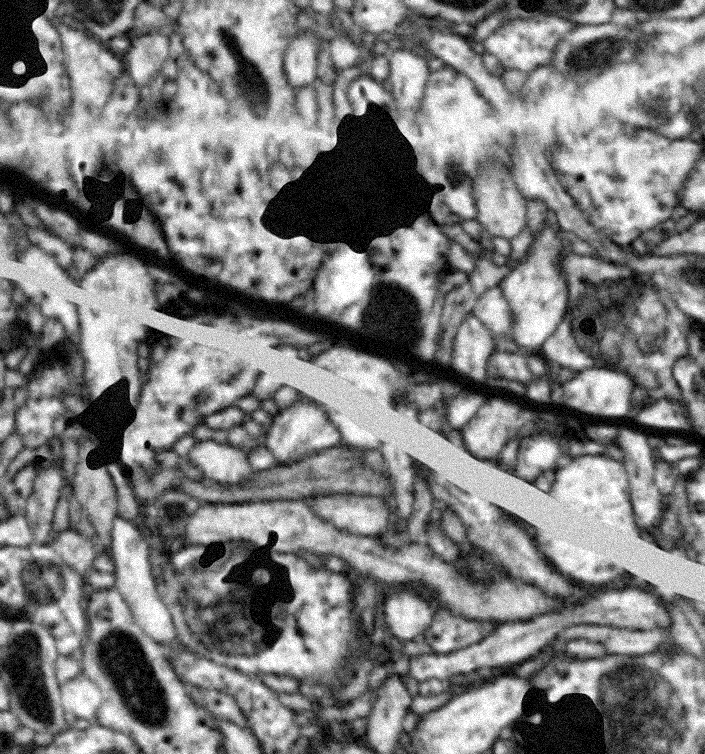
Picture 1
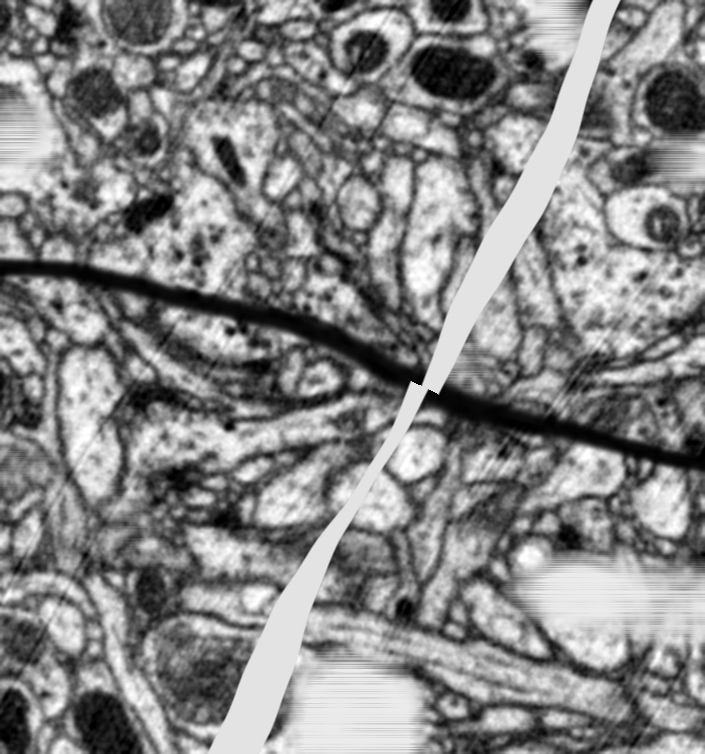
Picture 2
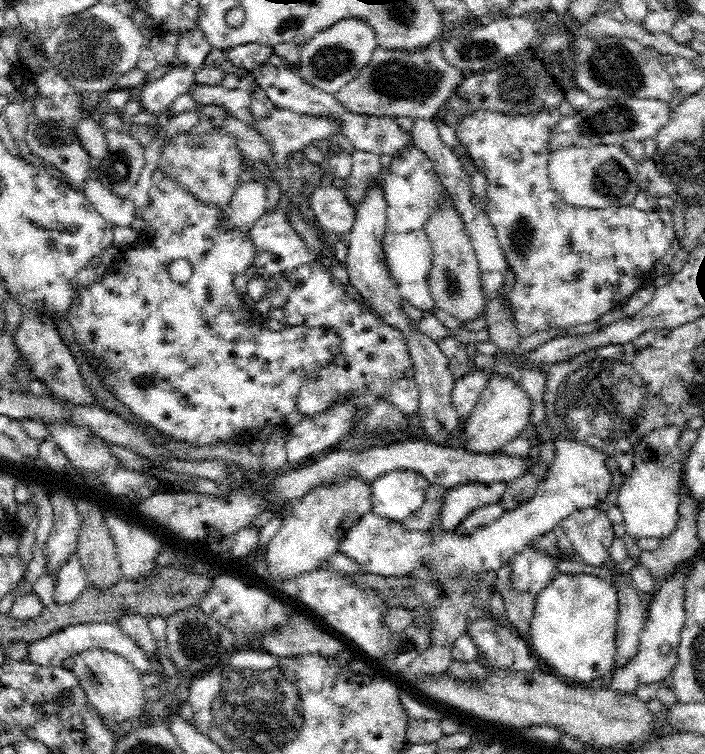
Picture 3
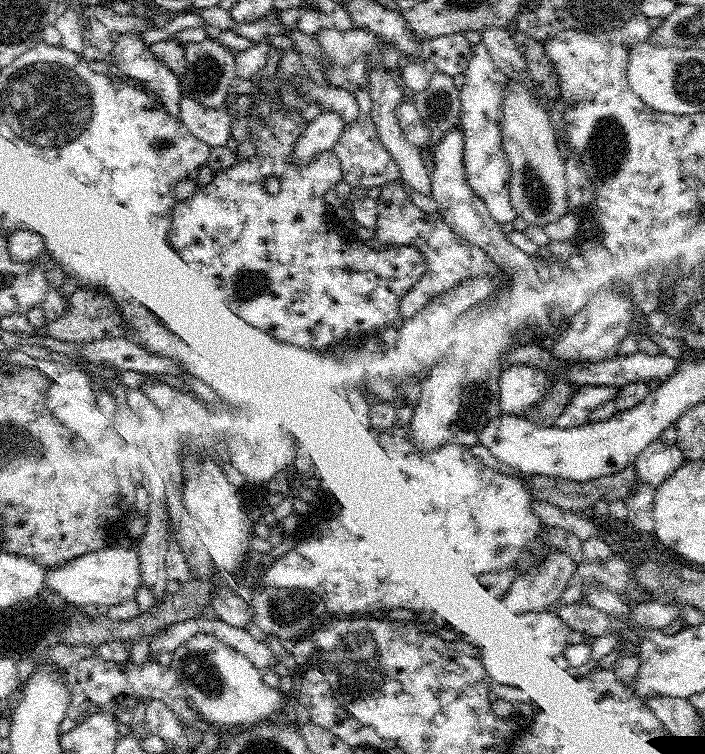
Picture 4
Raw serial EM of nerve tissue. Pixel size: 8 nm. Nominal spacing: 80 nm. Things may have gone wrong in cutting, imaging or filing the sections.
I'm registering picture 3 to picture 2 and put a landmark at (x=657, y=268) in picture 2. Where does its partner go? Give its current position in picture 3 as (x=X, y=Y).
(x=609, y=227)

